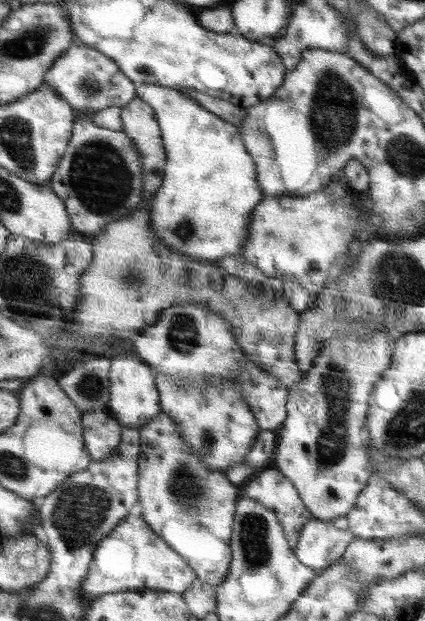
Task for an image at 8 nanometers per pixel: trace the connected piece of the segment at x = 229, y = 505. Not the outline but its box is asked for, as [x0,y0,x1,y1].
[139,412,237,588]

